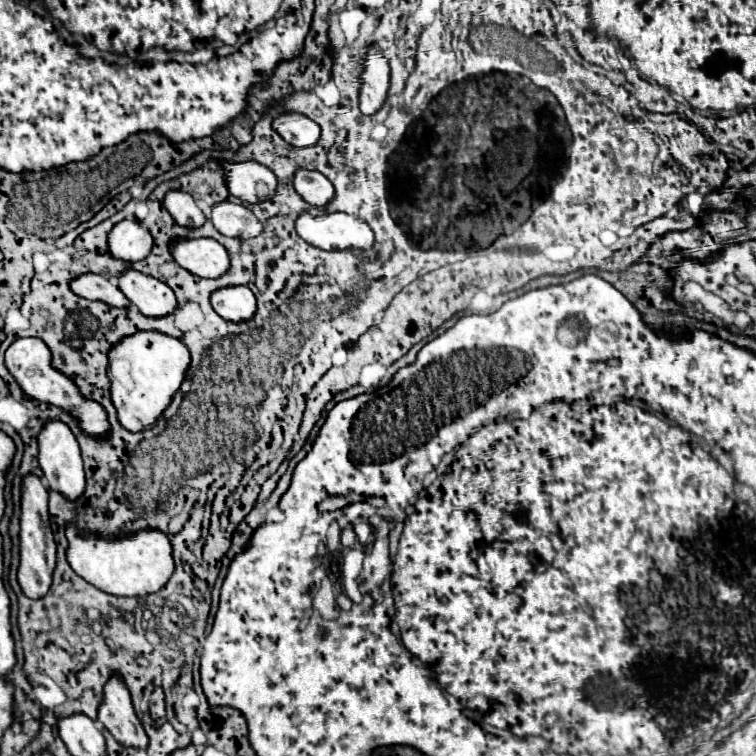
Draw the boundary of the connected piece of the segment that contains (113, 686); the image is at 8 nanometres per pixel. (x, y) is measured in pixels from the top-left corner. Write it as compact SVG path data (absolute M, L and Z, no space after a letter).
M112 676L104 688L104 702L98 710L100 724L118 740L124 748L148 748L148 736L138 720L130 692L118 676Z

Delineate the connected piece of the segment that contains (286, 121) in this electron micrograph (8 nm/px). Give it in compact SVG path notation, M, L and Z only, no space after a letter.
M284 112L282 116L278 116L274 120L274 130L296 148L316 146L320 140L320 126L296 112Z

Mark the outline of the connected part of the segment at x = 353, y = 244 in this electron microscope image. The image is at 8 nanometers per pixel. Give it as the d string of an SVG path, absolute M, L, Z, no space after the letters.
M344 212L324 216L300 214L296 232L302 240L320 250L368 250L374 244L372 228L364 220Z

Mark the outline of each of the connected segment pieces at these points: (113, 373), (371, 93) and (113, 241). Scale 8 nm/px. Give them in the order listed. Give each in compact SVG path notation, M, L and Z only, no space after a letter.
M138 332L118 342L108 356L108 376L112 382L112 402L118 410L120 424L130 432L142 432L156 424L170 406L174 394L190 374L190 350L182 340L160 332Z
M370 48L364 72L360 74L360 110L366 116L372 116L384 104L388 86L390 86L390 68L386 64L386 58L374 48Z
M122 220L108 236L110 256L124 262L144 260L152 250L152 236L136 220Z

